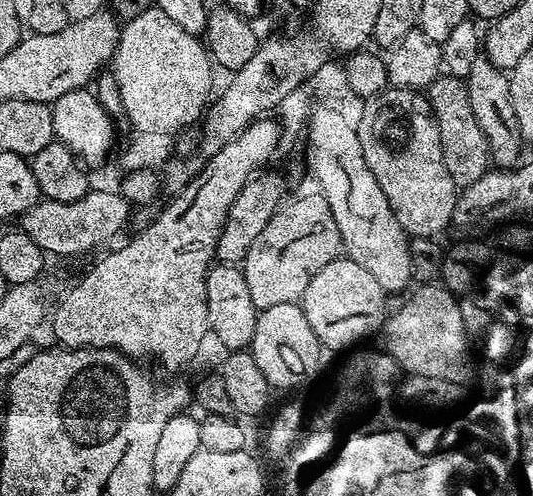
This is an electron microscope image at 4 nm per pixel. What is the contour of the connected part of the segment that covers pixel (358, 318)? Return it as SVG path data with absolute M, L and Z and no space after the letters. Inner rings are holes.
M347 255L327 263L327 267L313 276L299 304L307 315L307 323L311 323L311 331L315 331L317 340L326 350L359 344L364 337L371 336L373 332L376 334L387 317L385 290L375 283L375 278L365 268L359 267L359 263Z

